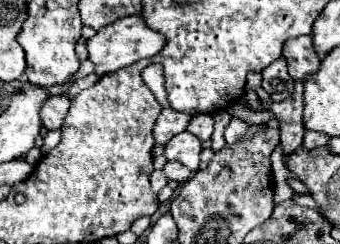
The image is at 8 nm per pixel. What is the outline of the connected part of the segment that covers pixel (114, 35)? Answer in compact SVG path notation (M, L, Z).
M130 16L130 18L122 18L102 30L98 30L94 38L86 40L86 50L88 50L88 60L94 64L94 74L104 76L104 74L116 72L120 68L132 66L134 62L138 62L142 58L156 56L162 50L164 42L166 42L164 36L150 30L144 24L142 16Z

